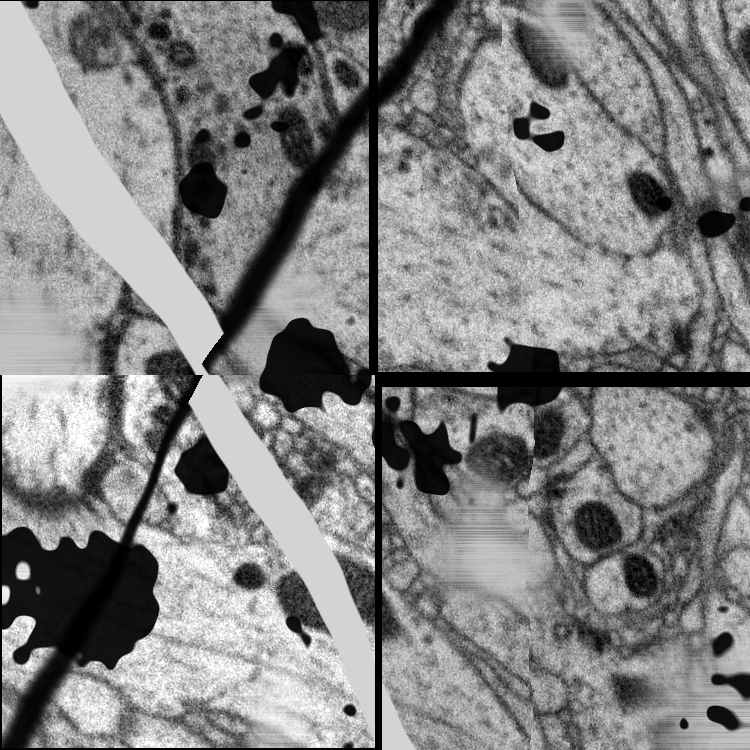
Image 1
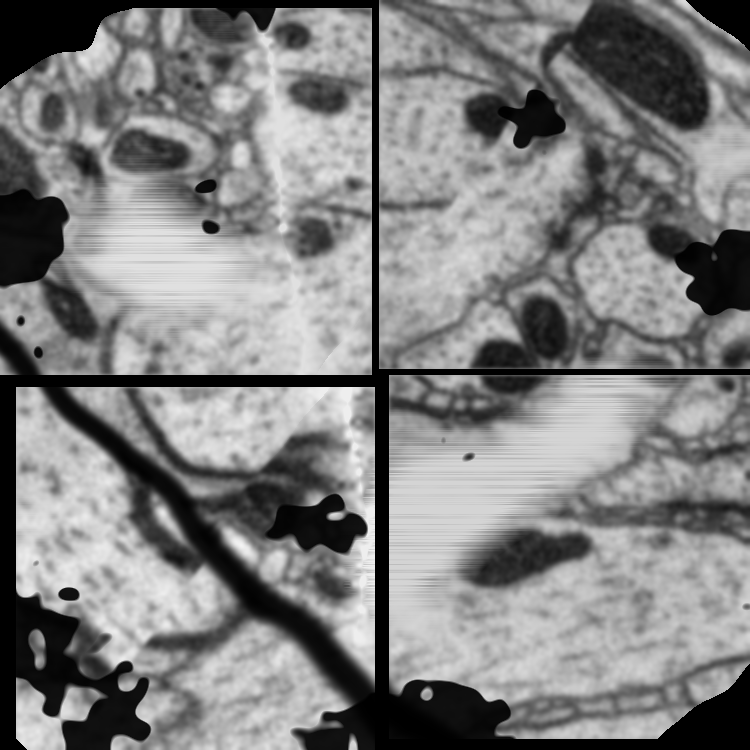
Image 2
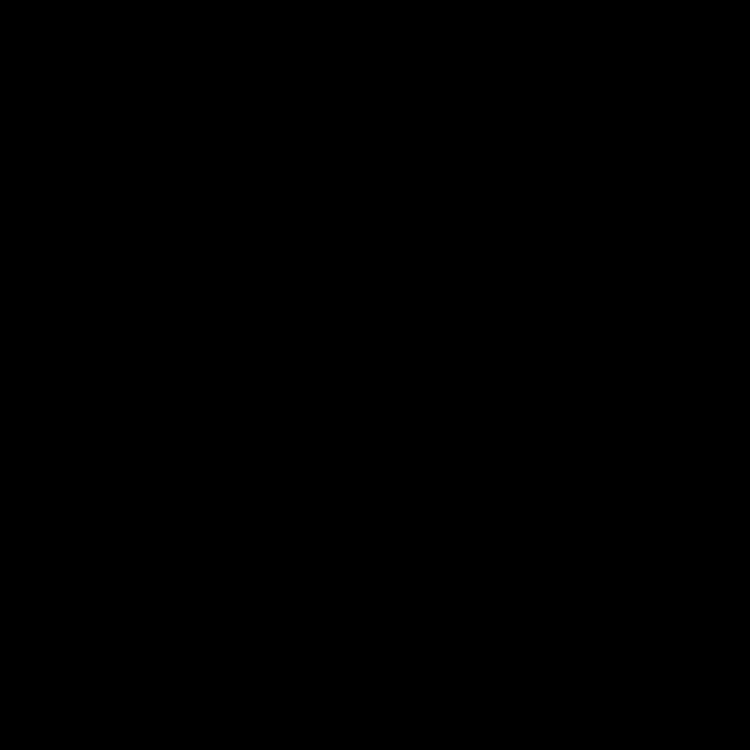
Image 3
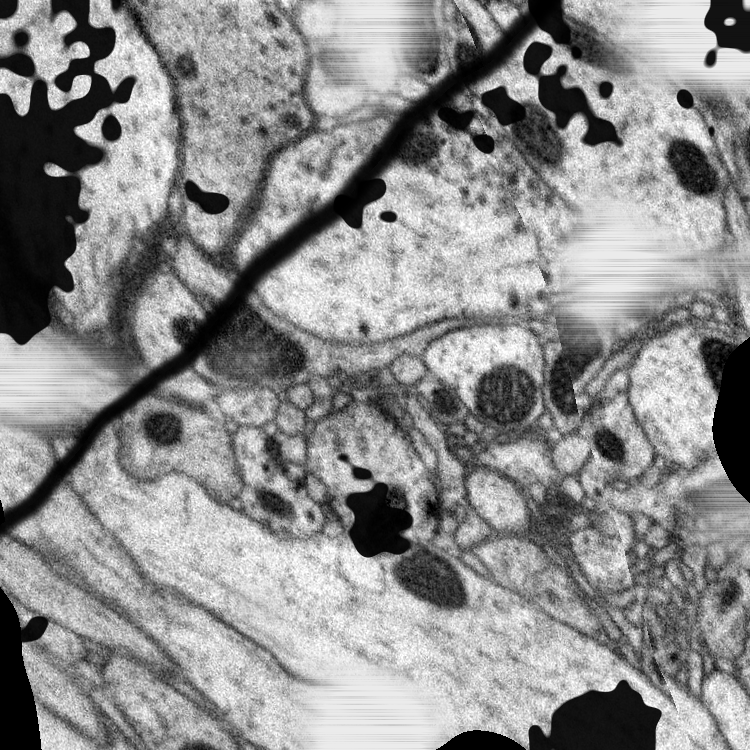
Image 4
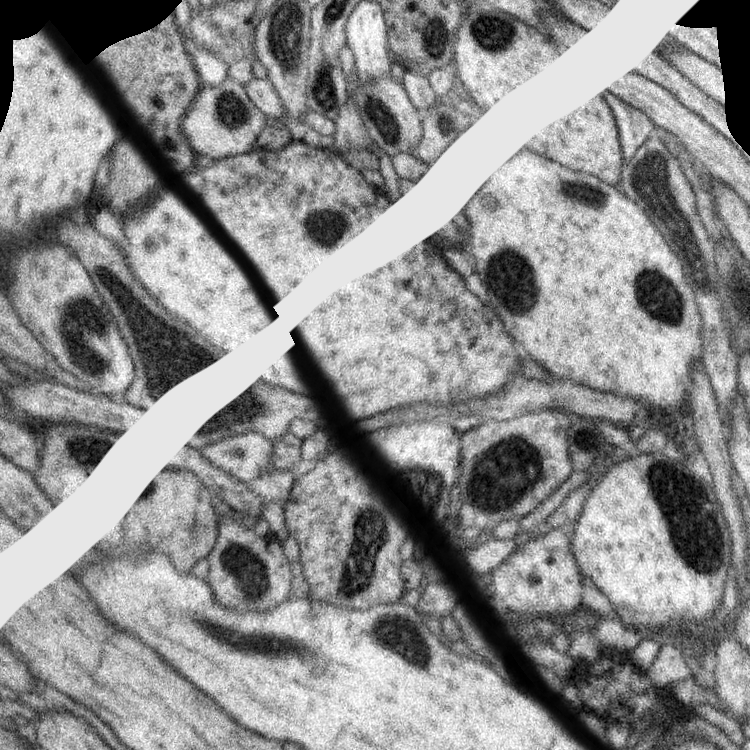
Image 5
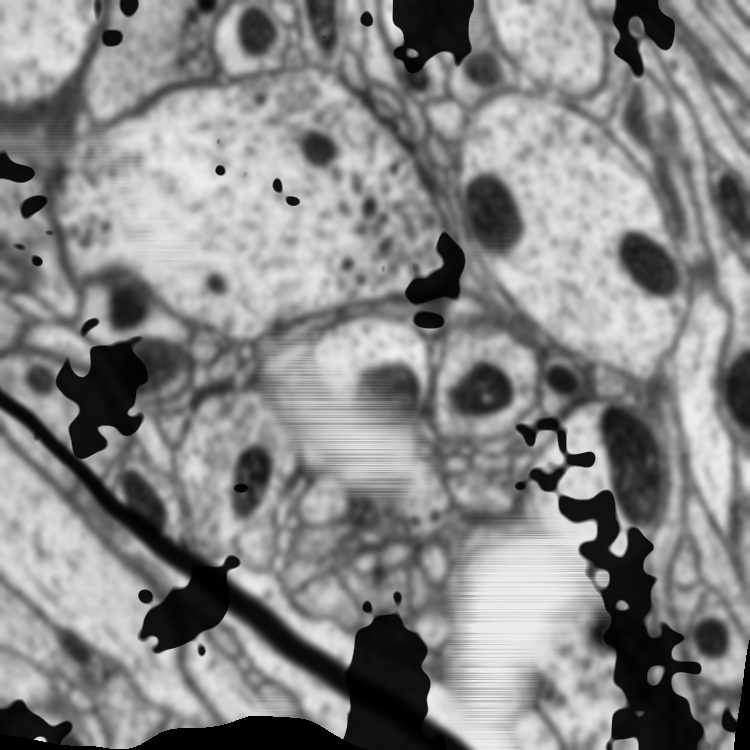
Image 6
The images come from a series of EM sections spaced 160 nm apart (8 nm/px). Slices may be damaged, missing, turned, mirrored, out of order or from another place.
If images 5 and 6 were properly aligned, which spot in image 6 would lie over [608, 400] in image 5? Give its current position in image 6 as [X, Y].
[571, 339]

